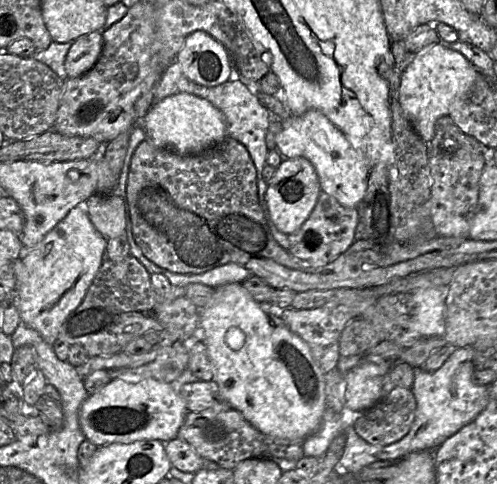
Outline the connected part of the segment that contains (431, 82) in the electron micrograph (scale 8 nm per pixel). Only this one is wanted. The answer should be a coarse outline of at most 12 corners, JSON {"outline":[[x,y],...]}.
{"outline":[[440,41],[412,57],[398,99],[431,142],[479,74]]}

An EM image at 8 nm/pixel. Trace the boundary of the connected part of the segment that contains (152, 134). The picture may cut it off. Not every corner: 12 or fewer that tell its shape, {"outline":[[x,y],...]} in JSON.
{"outline":[[177,93],[142,120],[146,139],[180,155],[227,137],[222,112]]}

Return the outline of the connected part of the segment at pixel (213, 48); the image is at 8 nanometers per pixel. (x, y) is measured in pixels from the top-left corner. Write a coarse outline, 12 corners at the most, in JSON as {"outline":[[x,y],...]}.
{"outline":[[204,31],[186,37],[176,61],[207,87],[230,80],[226,48]]}

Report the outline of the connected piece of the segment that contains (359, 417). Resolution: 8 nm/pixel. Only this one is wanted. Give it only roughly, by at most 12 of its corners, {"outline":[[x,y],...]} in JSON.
{"outline":[[394,387],[352,427],[387,446],[409,432],[416,400]]}

